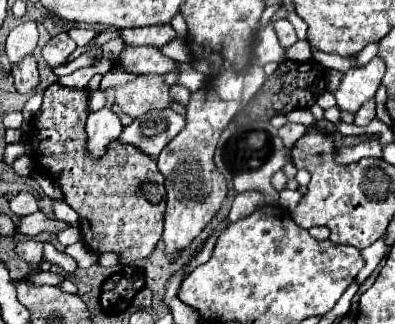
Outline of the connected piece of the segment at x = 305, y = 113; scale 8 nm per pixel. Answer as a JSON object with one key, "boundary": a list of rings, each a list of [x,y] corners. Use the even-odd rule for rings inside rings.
{"boundary":[[[309,109],[294,110],[286,115],[286,118],[290,122],[302,124],[304,126],[310,126],[315,124],[316,120]]]}

